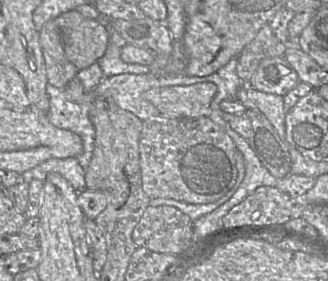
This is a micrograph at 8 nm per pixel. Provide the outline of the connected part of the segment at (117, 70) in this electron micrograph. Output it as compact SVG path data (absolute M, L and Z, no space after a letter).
M110 32L110 39L105 54L96 62L101 67L104 78L115 75L130 74L149 74L148 66L140 64L128 64L121 59L120 53L122 47L127 42L117 32Z

